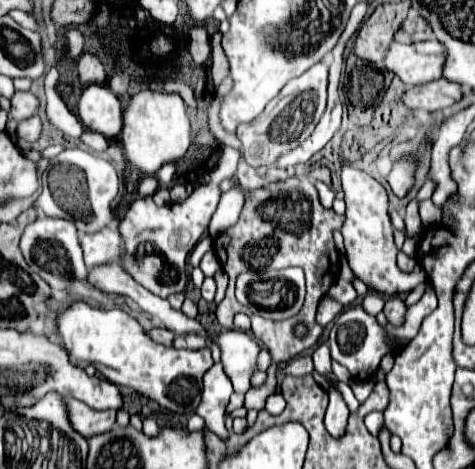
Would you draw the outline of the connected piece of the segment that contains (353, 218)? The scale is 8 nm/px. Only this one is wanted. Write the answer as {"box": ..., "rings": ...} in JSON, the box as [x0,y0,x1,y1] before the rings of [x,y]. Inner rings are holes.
{"box":[342,166,426,296],"rings":[[[350,166],[342,168],[342,188],[346,194],[346,220],[342,224],[342,236],[344,236],[344,248],[346,248],[346,260],[352,268],[352,272],[370,288],[374,288],[380,294],[386,296],[398,296],[406,294],[418,284],[426,282],[426,272],[422,268],[416,268],[414,272],[406,274],[396,266],[396,254],[398,248],[392,238],[392,222],[390,222],[390,204],[388,194],[380,182],[376,182],[372,176],[368,176],[362,170],[354,170]]]}

